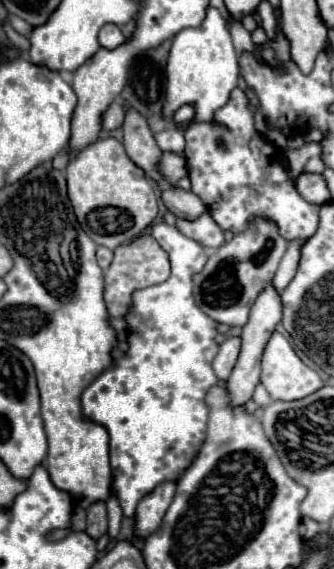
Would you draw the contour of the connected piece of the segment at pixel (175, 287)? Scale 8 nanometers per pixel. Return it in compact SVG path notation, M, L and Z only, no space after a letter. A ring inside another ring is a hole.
M164 222L152 226L152 236L170 254L172 274L158 286L134 292L134 308L126 316L130 328L130 348L126 356L116 360L112 368L102 372L82 394L84 416L108 428L114 490L120 498L124 516L134 516L140 498L146 492L154 490L160 482L178 480L190 466L190 462L198 454L198 448L206 440L206 390L218 384L218 378L212 370L212 360L218 352L218 344L214 342L216 322L212 318L206 318L206 314L202 314L202 310L198 310L192 300L192 276L206 264L206 254L202 254L202 246Z

